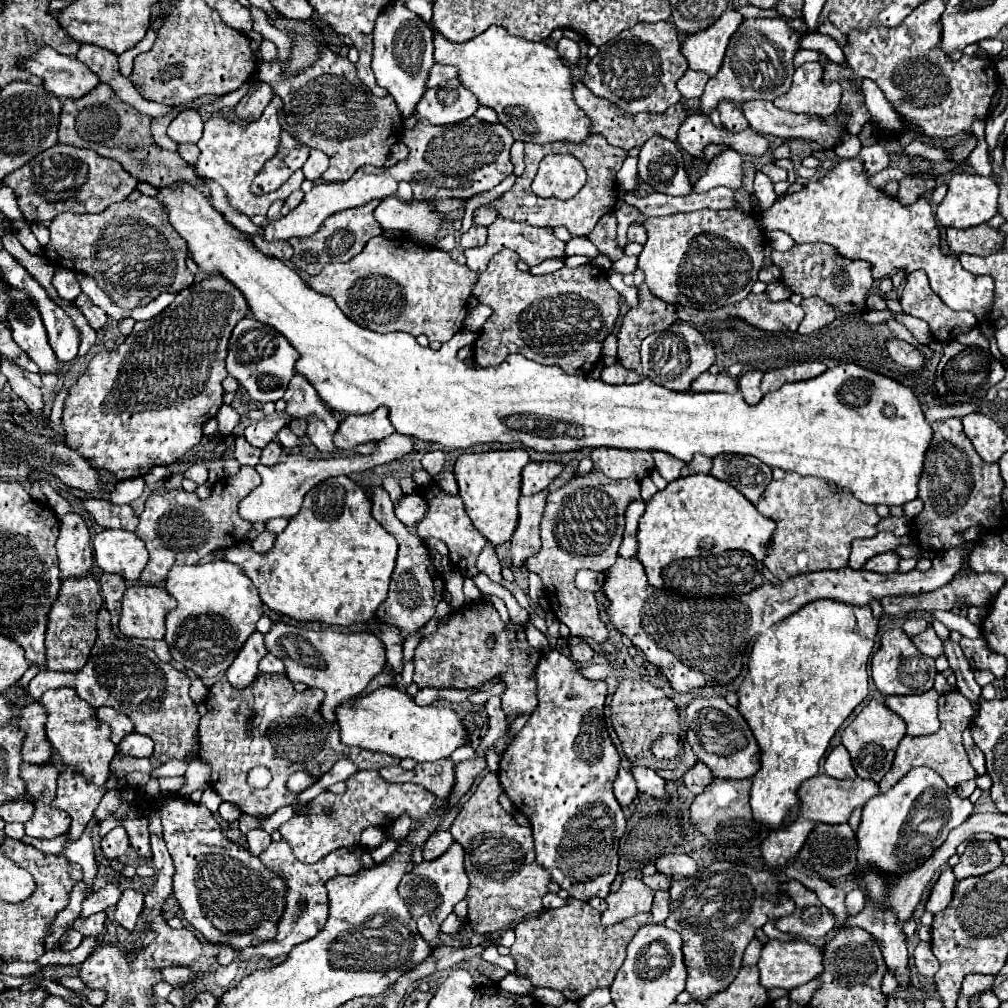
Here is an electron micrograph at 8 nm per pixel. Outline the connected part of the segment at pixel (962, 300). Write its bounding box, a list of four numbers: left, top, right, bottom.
[763,159,995,321]

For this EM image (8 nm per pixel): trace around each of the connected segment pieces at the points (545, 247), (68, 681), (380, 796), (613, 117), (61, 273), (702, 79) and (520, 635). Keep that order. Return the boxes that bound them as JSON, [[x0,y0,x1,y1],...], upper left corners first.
[[465,219,565,273],[27,607,199,763],[279,771,435,863],[571,81,685,151],[53,269,81,301],[677,71,709,99],[413,601,541,715]]

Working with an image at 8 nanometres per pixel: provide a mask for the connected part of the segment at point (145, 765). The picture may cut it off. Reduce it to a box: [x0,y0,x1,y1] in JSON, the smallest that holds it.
[111,751,153,777]

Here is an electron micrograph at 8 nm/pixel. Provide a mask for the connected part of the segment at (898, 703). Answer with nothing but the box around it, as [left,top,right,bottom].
[885,689,939,737]

